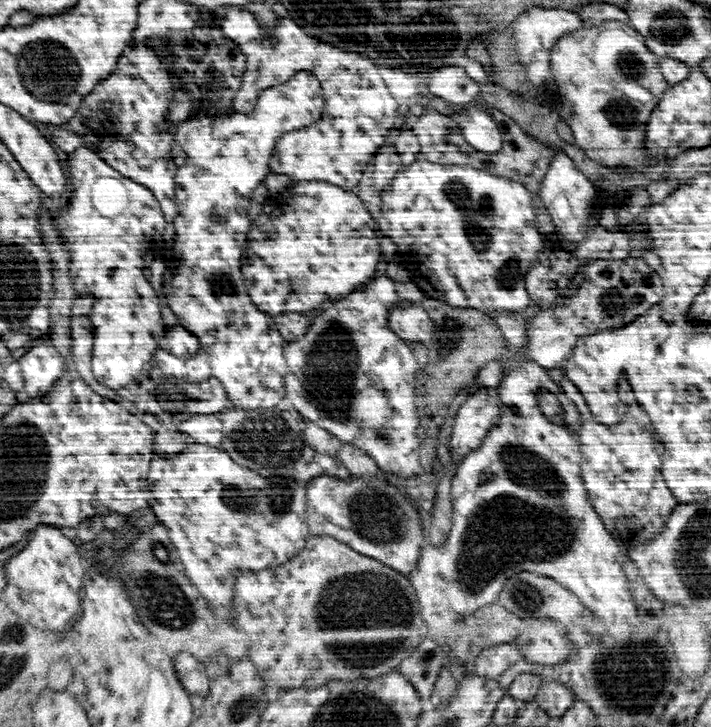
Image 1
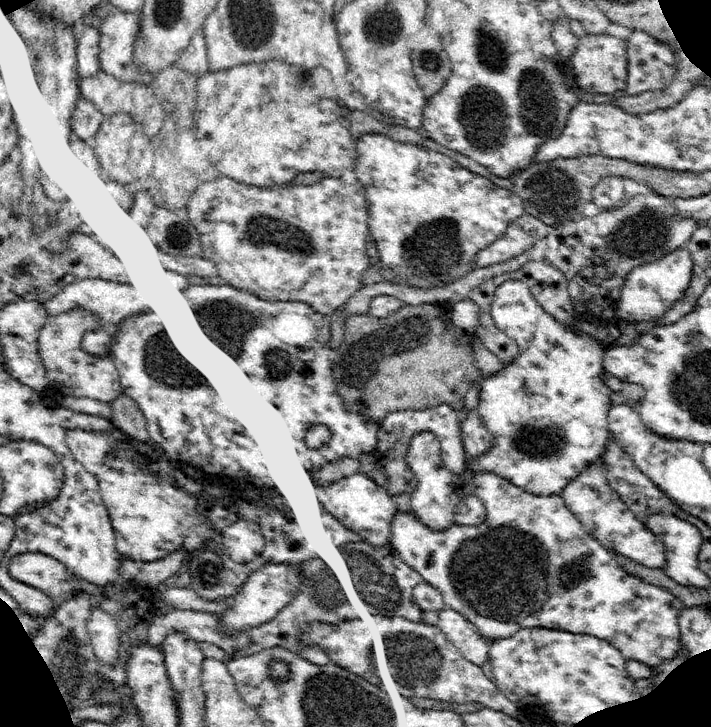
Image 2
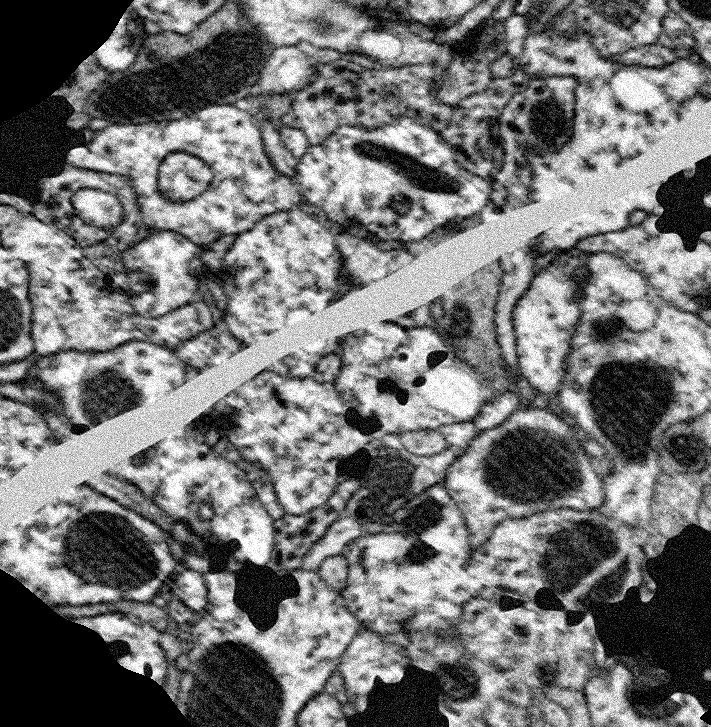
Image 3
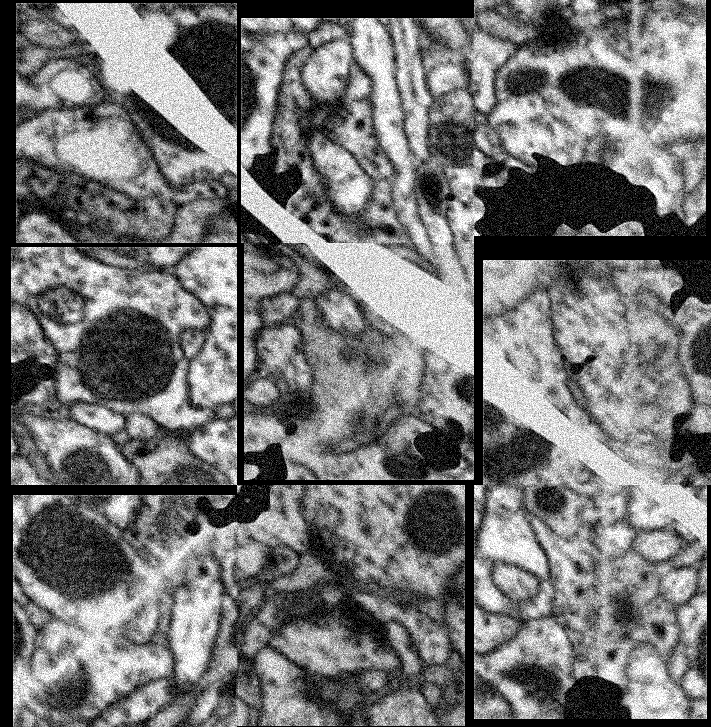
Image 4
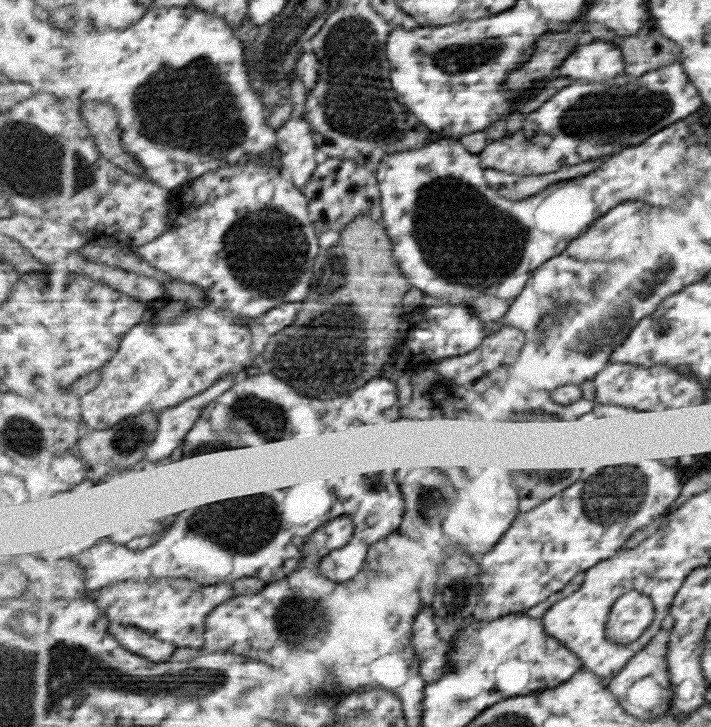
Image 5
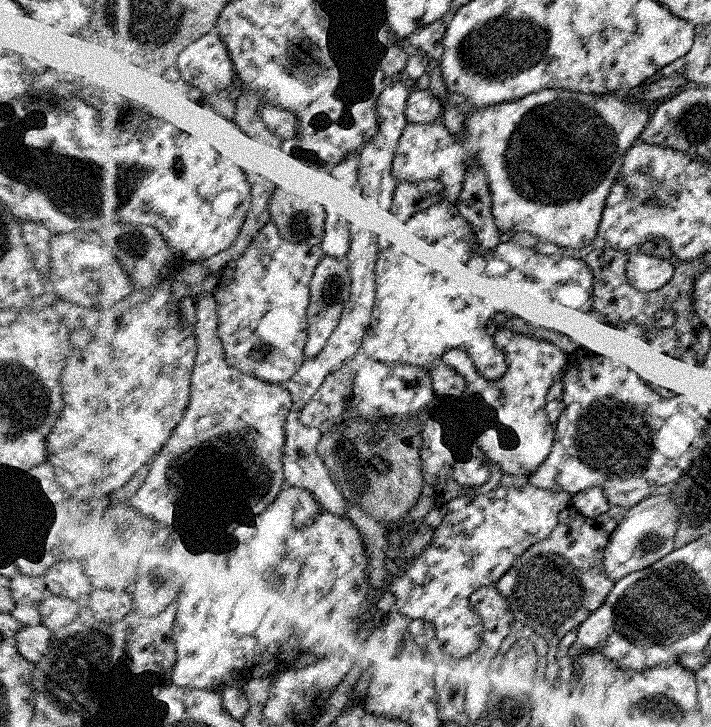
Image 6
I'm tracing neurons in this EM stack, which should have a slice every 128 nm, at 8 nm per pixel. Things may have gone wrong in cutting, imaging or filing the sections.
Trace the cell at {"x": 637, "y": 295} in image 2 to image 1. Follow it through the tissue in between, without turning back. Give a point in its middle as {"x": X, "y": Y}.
{"x": 40, "y": 367}

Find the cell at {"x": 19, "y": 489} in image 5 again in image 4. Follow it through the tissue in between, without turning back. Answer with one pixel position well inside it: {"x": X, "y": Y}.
{"x": 655, "y": 546}

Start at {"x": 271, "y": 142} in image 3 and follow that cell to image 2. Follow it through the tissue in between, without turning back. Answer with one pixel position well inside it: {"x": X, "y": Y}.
{"x": 465, "y": 638}

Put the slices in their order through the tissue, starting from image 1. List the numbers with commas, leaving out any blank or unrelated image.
1, 3, 6, 4, 2, 5

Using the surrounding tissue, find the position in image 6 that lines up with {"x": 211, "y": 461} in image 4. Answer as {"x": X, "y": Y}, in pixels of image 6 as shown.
{"x": 525, "y": 535}

